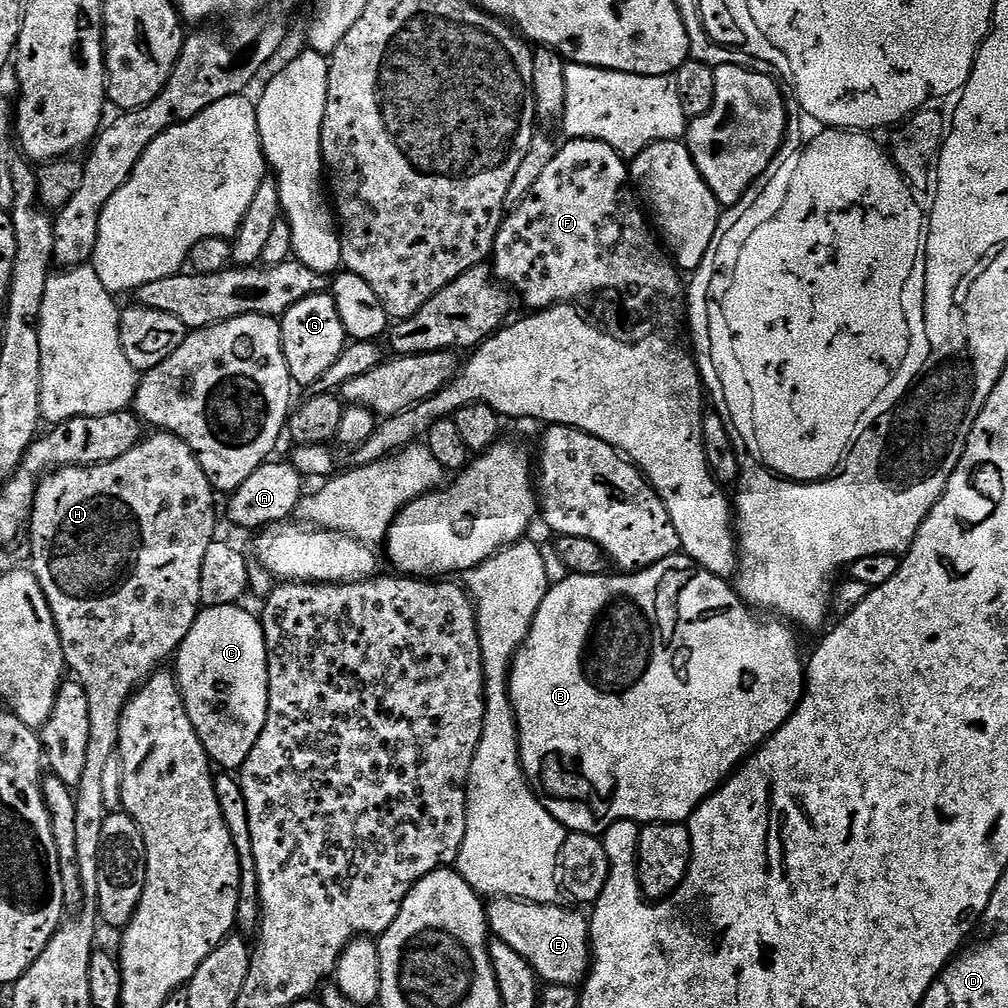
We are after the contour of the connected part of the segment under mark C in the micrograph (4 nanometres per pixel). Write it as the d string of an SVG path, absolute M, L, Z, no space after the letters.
M240 604L204 608L197 614L194 626L190 626L190 634L176 649L175 660L174 675L180 684L180 697L202 746L208 751L209 761L216 766L221 764L219 767L224 770L239 770L250 758L268 713L268 651L260 616L247 612Z

